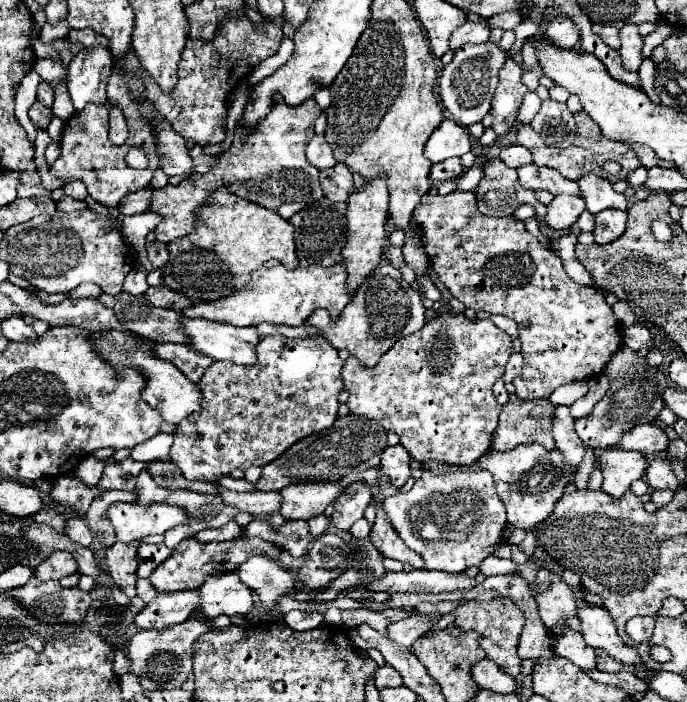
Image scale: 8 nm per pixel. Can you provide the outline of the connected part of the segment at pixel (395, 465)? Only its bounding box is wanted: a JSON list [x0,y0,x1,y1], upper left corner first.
[380,445,410,489]

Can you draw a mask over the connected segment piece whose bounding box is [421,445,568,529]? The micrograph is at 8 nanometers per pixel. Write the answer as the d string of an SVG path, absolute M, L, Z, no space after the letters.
M518 445L516 449L506 451L506 453L490 449L474 465L464 465L464 467L441 466L433 460L421 462L421 465L423 470L432 469L440 473L468 471L468 469L490 471L494 475L498 495L506 505L508 523L520 529L534 529L538 523L542 523L552 513L556 499L560 499L560 495L564 495L568 487L568 473L564 473L564 457L560 455L560 451L556 449L546 451L540 445Z

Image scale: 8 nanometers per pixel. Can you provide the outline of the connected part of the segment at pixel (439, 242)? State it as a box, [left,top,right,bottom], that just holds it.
[414,191,622,399]

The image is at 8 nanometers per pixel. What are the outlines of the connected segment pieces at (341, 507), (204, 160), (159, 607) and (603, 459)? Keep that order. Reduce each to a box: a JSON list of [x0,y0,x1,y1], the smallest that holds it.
[[330,483,372,531],[190,145,216,173],[134,589,200,629],[598,447,648,497]]

